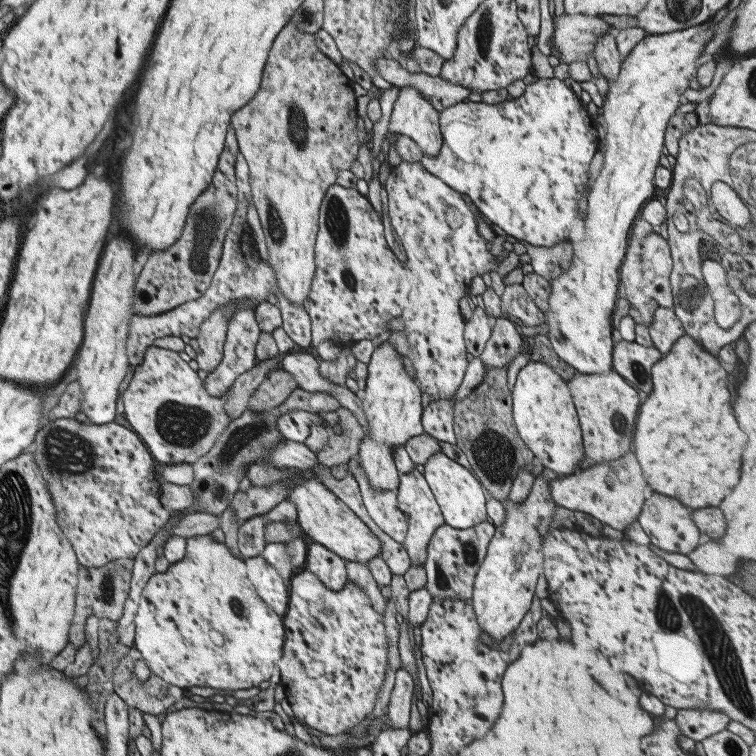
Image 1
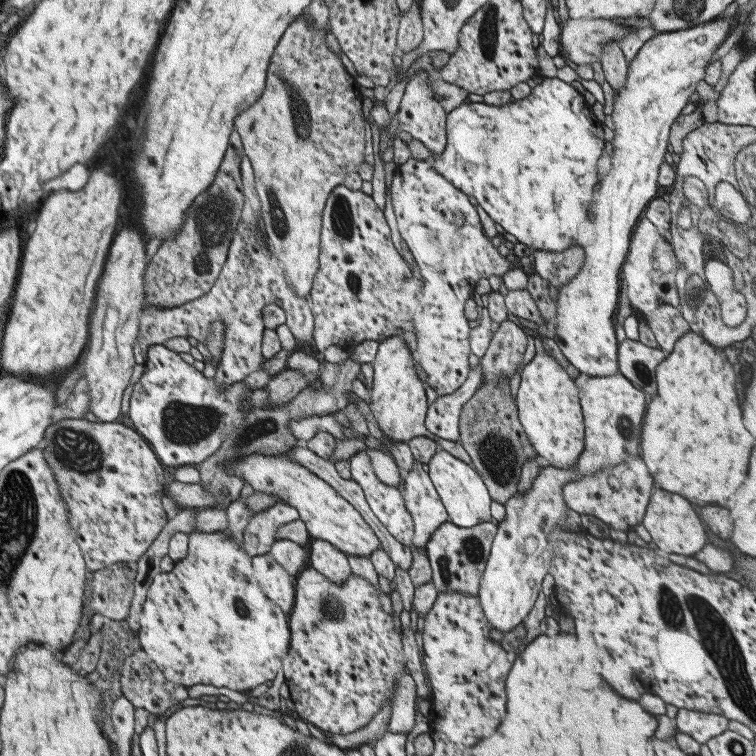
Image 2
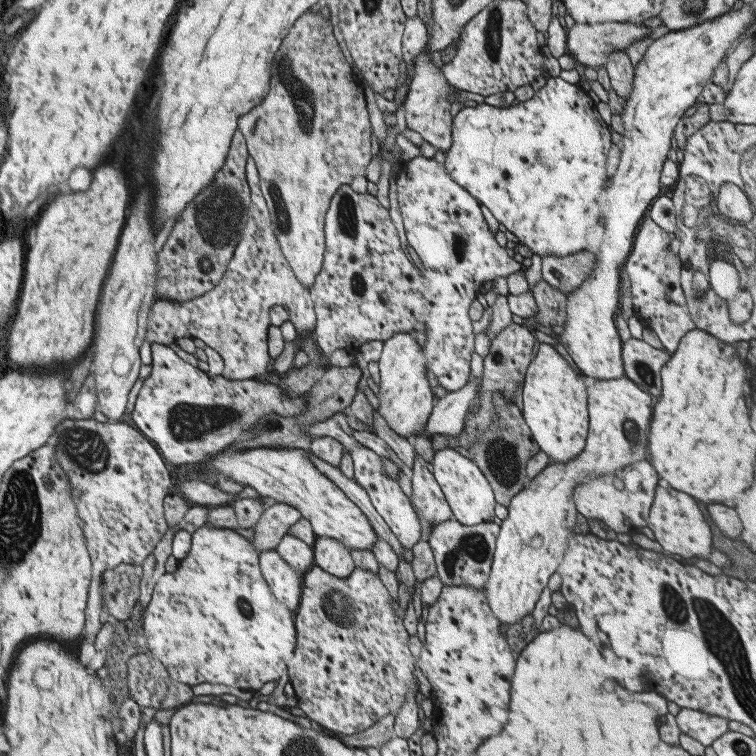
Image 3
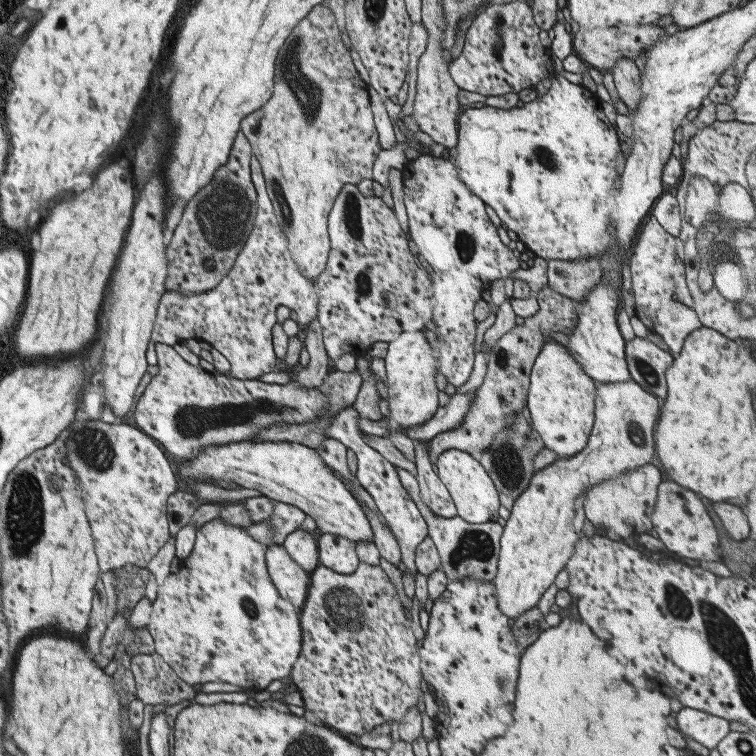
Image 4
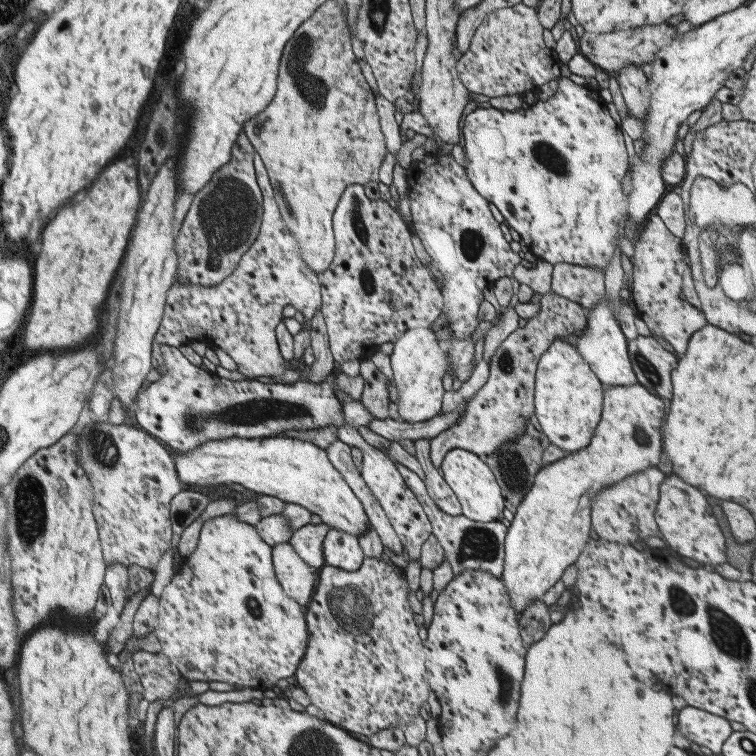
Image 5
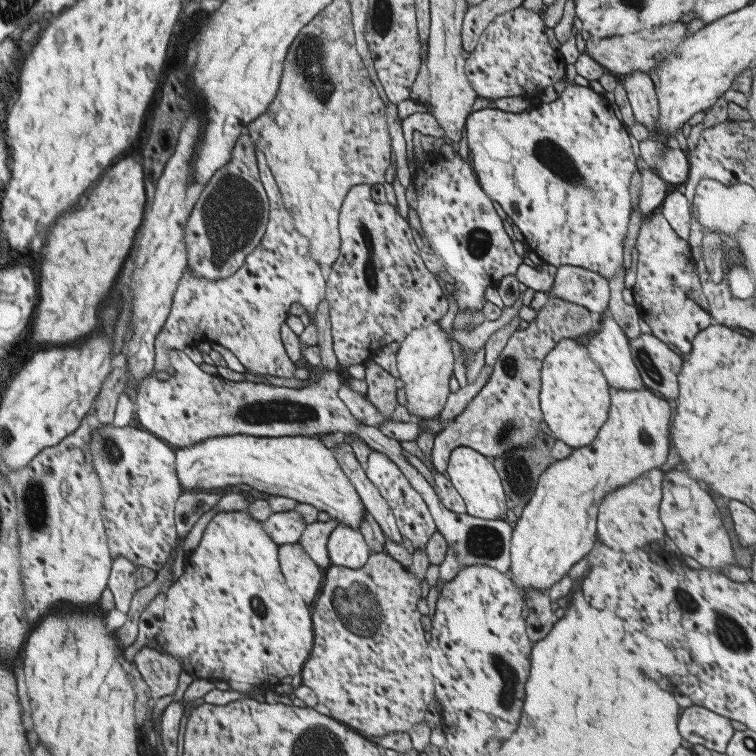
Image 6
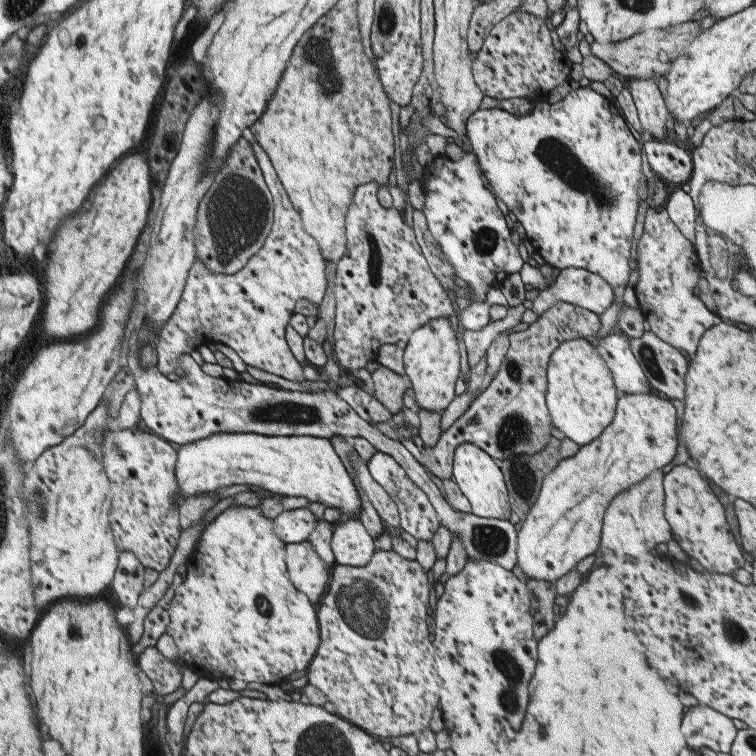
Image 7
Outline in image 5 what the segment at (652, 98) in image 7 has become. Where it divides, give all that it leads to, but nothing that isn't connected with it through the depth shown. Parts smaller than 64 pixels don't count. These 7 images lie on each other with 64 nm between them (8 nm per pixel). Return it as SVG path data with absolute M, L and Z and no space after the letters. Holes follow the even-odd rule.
M627 64L625 68L613 72L613 76L619 84L629 116L643 118L647 114L649 96L651 96L651 92L647 90L647 78L643 76L643 72L635 64Z

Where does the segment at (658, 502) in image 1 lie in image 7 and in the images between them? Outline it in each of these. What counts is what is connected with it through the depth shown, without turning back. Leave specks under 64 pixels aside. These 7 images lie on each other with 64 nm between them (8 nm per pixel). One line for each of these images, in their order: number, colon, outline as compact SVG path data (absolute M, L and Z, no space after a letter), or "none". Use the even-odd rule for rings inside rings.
2: M653 488L653 494L649 496L641 526L651 534L651 542L657 546L657 552L661 552L663 556L667 556L667 554L669 556L675 556L675 554L693 556L707 542L703 524L699 520L699 516L695 514L695 510L689 506L689 502L685 502L677 494L667 494L665 490L659 490L659 488Z
3: M657 484L655 498L651 502L649 514L647 514L647 526L653 532L653 540L667 550L667 556L673 558L705 558L711 552L711 532L709 524L703 520L699 506L693 502L693 498L687 498L687 494L675 492L665 484Z
4: M663 480L657 488L657 500L655 508L651 514L651 524L655 530L655 538L665 544L665 550L671 550L673 554L681 558L691 558L691 560L703 560L703 562L717 562L721 558L721 552L717 548L717 532L713 528L713 522L709 520L701 500L685 490L683 486L677 486L673 482Z
5: M665 476L665 480L659 486L659 500L655 508L655 524L659 528L659 536L667 544L669 550L675 550L675 556L685 556L691 560L697 560L701 566L703 564L725 564L725 546L723 546L723 536L721 530L711 516L711 510L703 498L703 494L691 484L681 482L679 478Z
6: M673 470L665 472L665 478L661 482L661 502L659 502L659 520L663 524L665 536L675 544L679 554L693 558L707 570L719 570L733 564L731 554L731 542L725 534L725 528L721 526L721 518L717 514L717 508L709 494L691 478L685 478L685 474Z
7: M675 466L663 476L663 518L669 524L671 538L677 546L691 558L695 558L707 572L713 574L731 574L737 568L747 568L735 540L729 534L725 514L709 484L687 466Z

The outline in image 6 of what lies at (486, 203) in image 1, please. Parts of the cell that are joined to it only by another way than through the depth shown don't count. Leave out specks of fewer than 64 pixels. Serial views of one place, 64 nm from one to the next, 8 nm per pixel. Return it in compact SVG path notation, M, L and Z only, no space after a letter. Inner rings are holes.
M565 80L565 88L563 92L549 104L539 104L537 108L529 106L525 112L521 114L511 114L511 112L501 112L495 106L487 106L483 110L475 110L467 116L465 120L465 154L469 156L469 164L471 170L475 174L475 180L479 184L479 188L485 192L485 196L493 202L499 202L499 206L503 208L505 216L509 218L509 222L521 232L523 242L529 246L531 250L531 260L535 262L545 262L553 268L559 268L563 264L567 266L577 266L577 268L585 268L591 272L601 274L603 278L611 278L617 270L621 270L623 266L623 244L625 244L625 232L627 232L627 222L629 222L629 214L633 212L633 184L635 184L635 174L637 174L637 162L635 156L631 154L629 148L629 140L627 140L627 130L625 126L613 116L611 112L611 104L605 100L605 96L597 94L593 86L575 86L573 82Z

